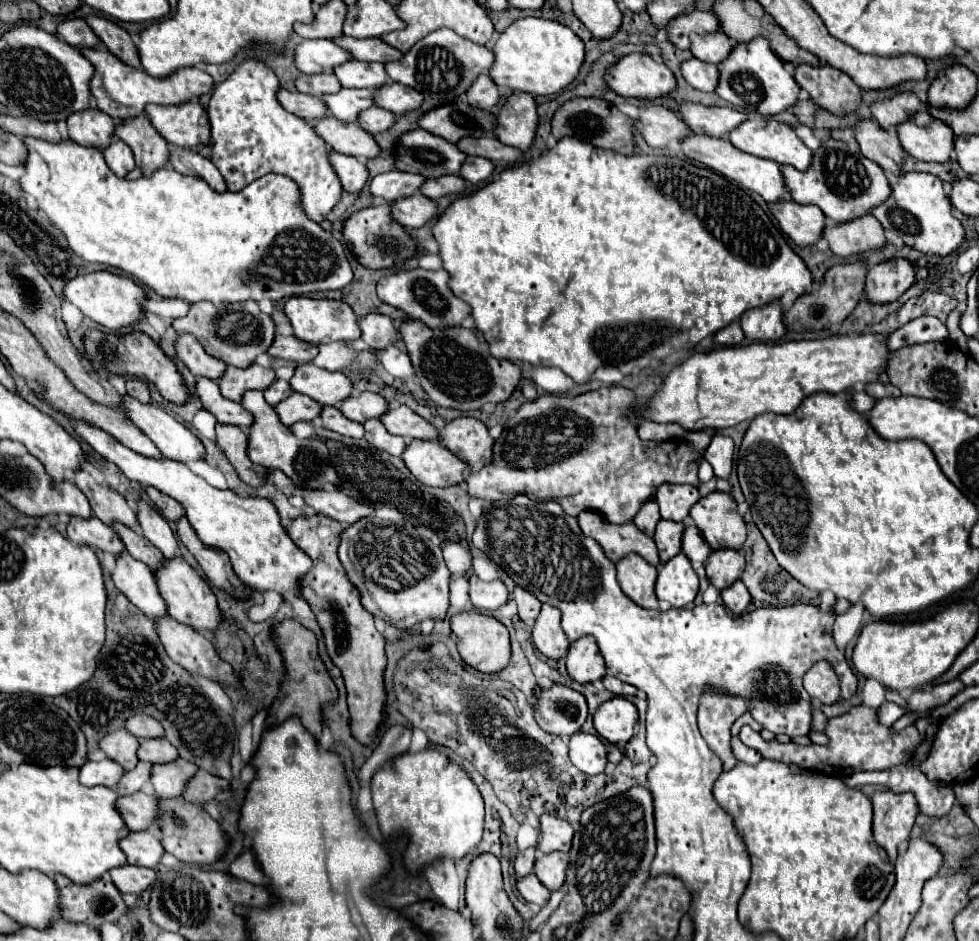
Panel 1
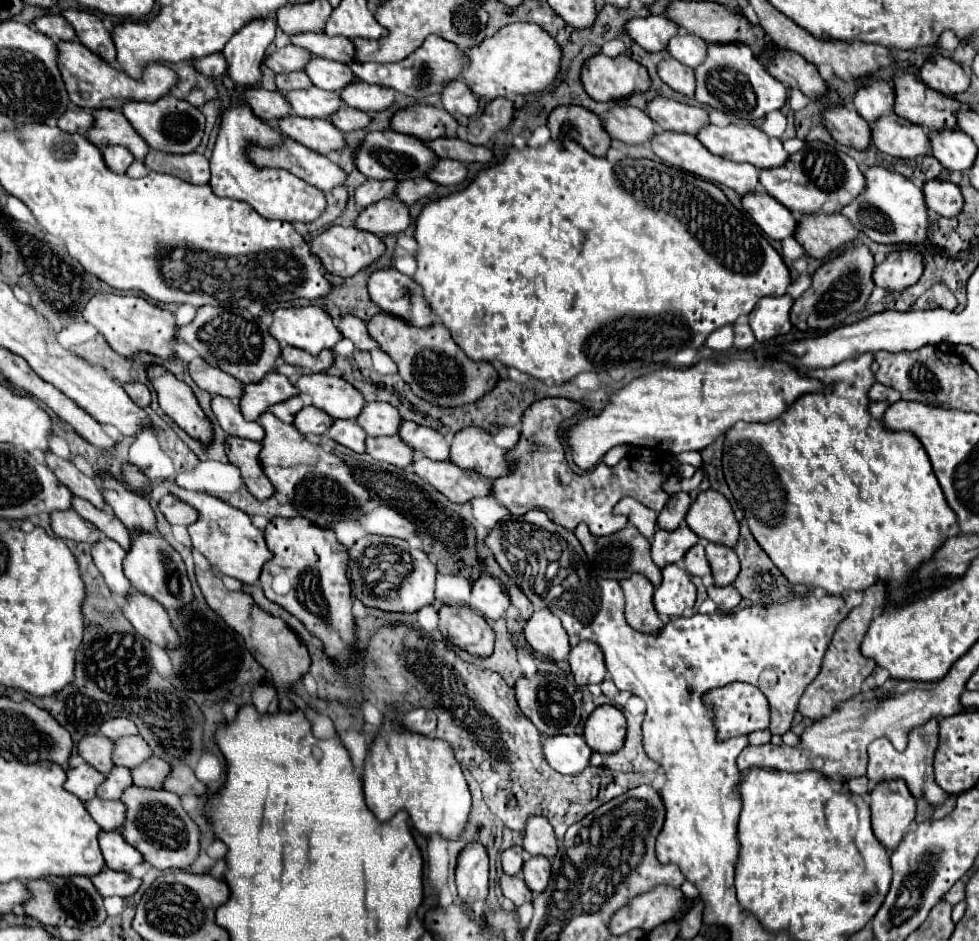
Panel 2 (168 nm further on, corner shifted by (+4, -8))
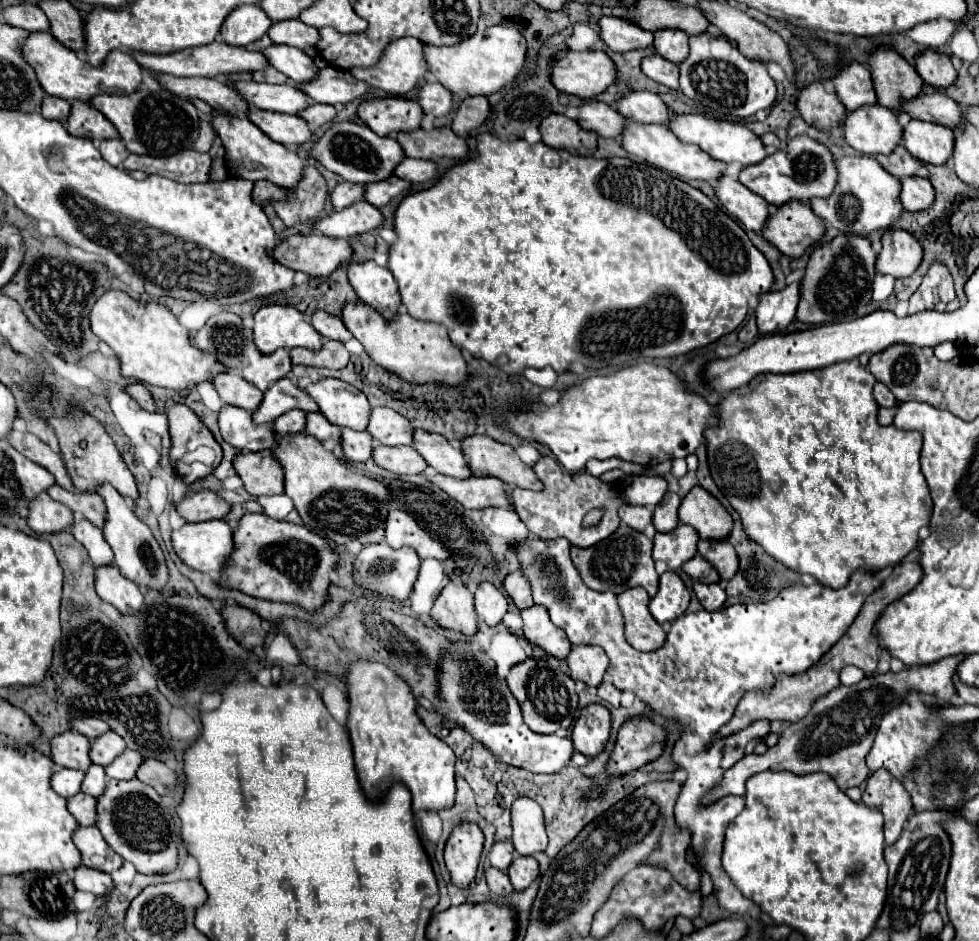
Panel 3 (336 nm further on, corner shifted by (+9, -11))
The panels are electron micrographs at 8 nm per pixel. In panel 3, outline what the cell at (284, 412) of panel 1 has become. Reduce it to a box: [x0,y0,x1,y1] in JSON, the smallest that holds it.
[305,412,339,442]

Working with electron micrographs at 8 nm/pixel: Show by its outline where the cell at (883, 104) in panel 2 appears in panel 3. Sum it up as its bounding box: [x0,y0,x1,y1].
[833,62,877,112]

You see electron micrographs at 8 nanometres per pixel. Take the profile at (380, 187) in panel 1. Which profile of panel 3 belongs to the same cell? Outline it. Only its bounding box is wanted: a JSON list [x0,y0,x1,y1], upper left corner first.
[331,182,365,210]

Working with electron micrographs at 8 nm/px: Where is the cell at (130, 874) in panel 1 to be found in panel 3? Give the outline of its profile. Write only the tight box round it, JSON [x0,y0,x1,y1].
[73,866,115,896]

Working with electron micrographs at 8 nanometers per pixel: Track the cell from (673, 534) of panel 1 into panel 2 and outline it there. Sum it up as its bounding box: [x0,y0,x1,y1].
[652,525,700,567]

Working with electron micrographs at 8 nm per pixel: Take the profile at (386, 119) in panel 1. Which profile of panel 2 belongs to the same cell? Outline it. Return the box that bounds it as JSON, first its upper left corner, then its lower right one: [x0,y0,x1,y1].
[330,107,370,133]

